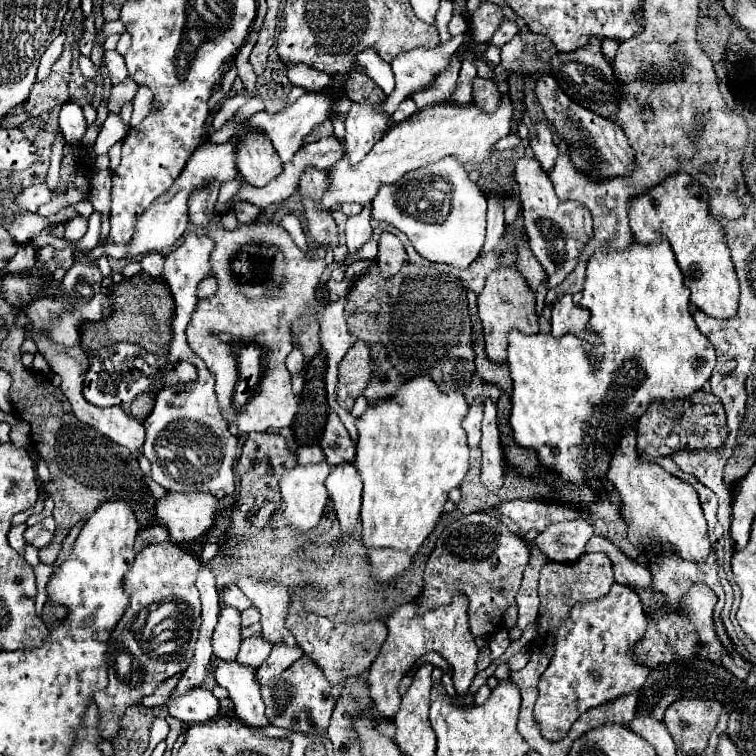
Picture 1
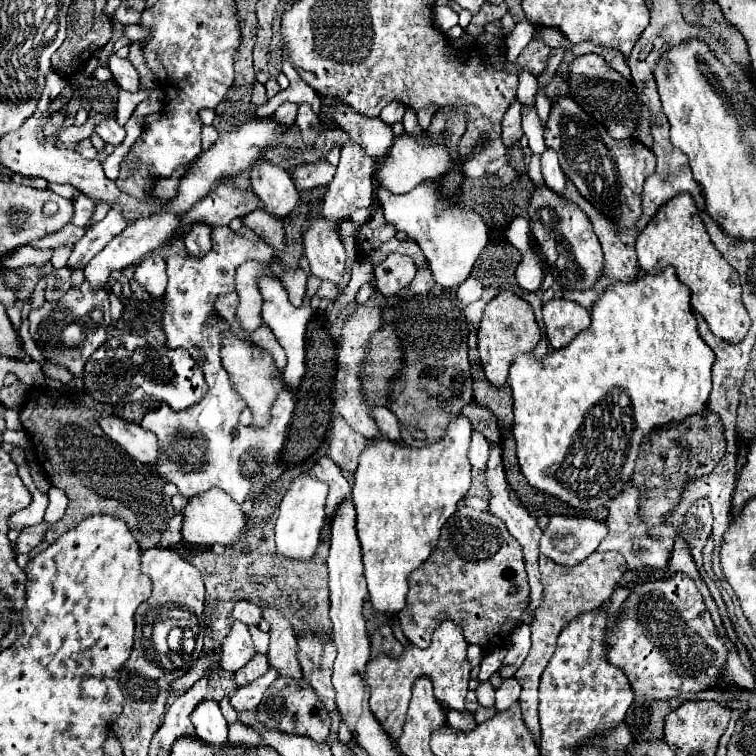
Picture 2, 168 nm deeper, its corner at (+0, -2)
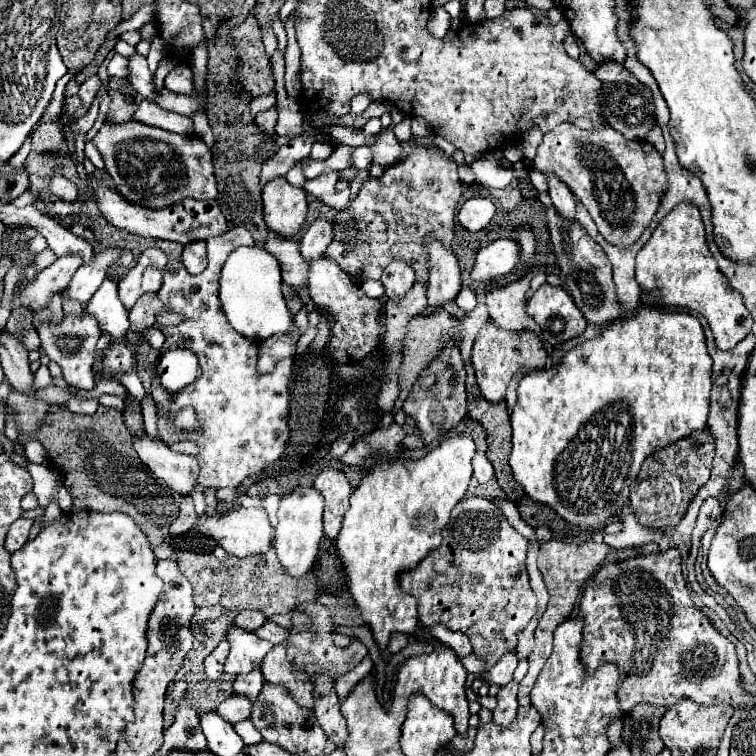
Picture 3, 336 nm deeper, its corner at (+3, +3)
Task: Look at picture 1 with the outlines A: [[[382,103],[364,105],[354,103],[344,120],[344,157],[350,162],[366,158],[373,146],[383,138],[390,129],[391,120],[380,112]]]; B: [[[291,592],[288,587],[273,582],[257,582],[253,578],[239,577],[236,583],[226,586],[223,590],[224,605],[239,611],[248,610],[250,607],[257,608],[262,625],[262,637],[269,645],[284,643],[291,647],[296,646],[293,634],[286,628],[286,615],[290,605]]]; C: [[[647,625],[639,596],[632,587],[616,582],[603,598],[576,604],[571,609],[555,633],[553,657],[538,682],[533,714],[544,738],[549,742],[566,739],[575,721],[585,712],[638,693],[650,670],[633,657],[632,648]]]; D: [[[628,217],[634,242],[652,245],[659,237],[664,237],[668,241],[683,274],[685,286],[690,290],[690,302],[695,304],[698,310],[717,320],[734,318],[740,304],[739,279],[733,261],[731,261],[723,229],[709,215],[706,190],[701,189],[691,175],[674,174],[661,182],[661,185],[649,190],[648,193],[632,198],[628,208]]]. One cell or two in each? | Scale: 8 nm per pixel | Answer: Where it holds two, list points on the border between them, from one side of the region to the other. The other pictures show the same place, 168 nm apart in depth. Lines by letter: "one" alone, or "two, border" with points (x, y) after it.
A: one
B: two, border (236, 583), (238, 588), (254, 606)
C: one
D: one

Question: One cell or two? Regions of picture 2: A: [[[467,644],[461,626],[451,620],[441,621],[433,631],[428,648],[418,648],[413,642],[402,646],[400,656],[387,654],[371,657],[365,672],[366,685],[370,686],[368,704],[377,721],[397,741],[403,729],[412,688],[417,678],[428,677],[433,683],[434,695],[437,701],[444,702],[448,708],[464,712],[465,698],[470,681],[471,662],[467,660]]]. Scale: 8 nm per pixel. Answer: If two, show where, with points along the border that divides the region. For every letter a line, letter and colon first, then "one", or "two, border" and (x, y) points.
A: one

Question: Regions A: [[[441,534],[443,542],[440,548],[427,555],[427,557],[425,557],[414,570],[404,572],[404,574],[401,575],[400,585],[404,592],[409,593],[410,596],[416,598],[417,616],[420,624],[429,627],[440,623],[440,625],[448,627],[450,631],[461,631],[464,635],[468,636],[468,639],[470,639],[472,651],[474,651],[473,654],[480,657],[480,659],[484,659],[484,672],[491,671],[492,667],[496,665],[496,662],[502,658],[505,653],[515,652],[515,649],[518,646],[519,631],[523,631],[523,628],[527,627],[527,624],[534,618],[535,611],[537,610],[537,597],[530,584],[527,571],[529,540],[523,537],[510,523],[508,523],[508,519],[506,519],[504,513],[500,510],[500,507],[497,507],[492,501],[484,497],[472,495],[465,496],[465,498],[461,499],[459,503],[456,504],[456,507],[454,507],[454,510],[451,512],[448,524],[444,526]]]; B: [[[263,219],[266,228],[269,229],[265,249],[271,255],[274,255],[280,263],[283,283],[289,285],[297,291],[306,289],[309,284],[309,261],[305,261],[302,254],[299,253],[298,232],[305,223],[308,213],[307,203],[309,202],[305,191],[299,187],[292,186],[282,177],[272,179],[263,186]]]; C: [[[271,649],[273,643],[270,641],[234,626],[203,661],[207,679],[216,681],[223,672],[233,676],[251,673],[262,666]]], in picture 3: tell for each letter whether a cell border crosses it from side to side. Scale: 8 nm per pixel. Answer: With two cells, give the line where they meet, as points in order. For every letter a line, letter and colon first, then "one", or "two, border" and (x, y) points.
A: one
B: two, border (269, 231), (272, 230), (281, 237), (297, 239)
C: two, border (226, 638), (229, 650), (224, 659), (223, 671)

